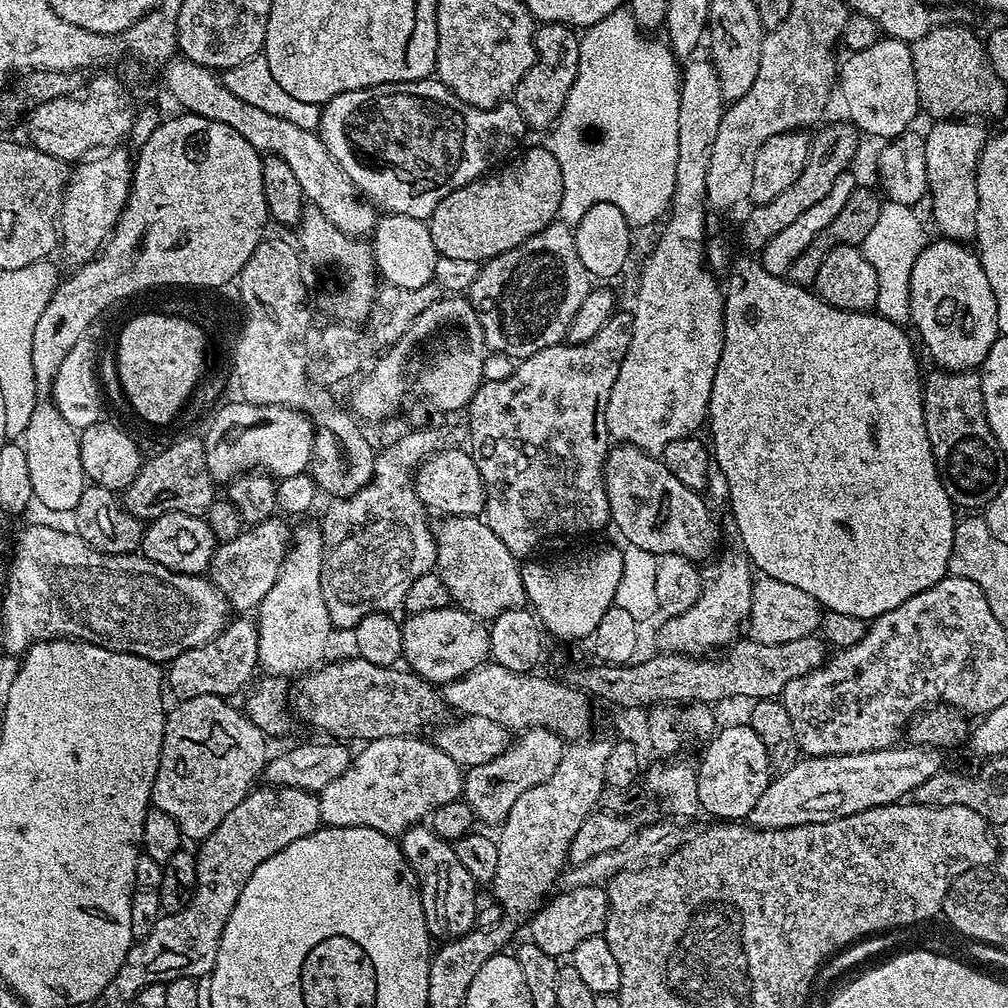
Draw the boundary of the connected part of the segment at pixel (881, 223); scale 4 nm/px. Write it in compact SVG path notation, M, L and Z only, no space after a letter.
M884 202L880 205L878 222L866 234L862 251L866 262L874 266L874 274L878 274L878 302L875 311L882 318L901 326L907 325L912 318L910 310L910 274L914 270L914 262L918 262L918 254L922 254L924 245L929 243L930 236L924 233L924 224L915 216L911 207Z

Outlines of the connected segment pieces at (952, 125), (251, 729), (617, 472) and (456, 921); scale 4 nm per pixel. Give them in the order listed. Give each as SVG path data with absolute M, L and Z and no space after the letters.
M948 119L933 123L933 128L923 137L925 142L926 178L928 192L932 198L932 220L941 237L946 240L972 242L976 239L978 226L978 162L984 149L984 144L990 135L989 129L983 128L983 123L971 119Z
M199 696L179 701L175 706L164 718L162 754L152 787L152 804L178 822L185 841L199 842L214 831L238 802L248 797L270 759L270 740L225 697Z
M617 443L608 450L604 485L610 502L611 523L614 528L616 524L628 544L638 546L657 558L678 554L693 562L707 561L717 551L720 528L703 500L705 497L690 490L690 486L682 486L682 482L666 470L663 459L643 452L633 444Z
M423 823L412 825L398 838L400 849L416 875L429 936L437 941L456 940L477 927L476 879L458 862L455 847Z

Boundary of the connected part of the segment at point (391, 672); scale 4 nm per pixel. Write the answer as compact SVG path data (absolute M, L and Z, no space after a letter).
M359 658L351 659L340 660L337 664L321 663L315 670L301 675L301 680L294 684L295 715L297 712L310 727L325 732L328 735L325 737L336 742L367 742L391 736L410 736L419 733L419 728L424 728L427 724L435 725L441 719L439 716L446 712L443 695L415 672L400 666L387 668L374 666L374 662L366 662Z

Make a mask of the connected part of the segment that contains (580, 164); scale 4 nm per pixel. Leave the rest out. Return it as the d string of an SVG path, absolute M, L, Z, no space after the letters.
M621 10L602 18L602 22L591 24L583 29L580 36L580 53L578 54L578 78L574 78L574 86L566 98L566 106L562 110L556 123L547 133L546 147L552 151L554 158L558 158L558 166L562 170L562 202L560 203L559 219L569 226L575 226L584 214L595 203L613 203L622 210L622 214L632 226L637 224L652 224L656 219L663 217L672 207L672 195L674 194L674 182L678 170L678 106L680 105L680 81L682 68L678 63L678 57L667 43L659 44L656 40L644 40L645 33L636 23L631 11Z

